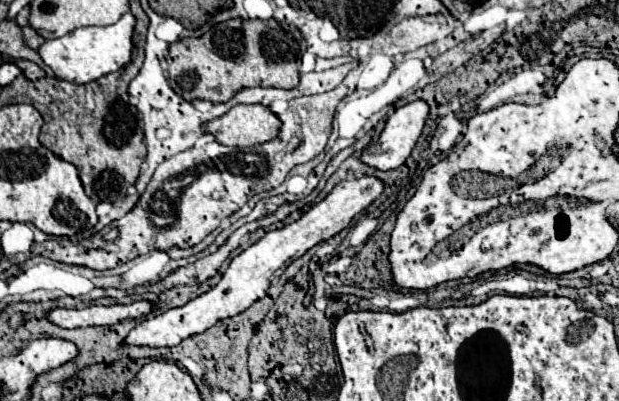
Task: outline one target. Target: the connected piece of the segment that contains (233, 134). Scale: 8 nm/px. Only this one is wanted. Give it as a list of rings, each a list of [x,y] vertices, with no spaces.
[[[234,105],[222,117],[204,123],[218,143],[230,147],[260,145],[276,137],[280,121],[264,105]]]

